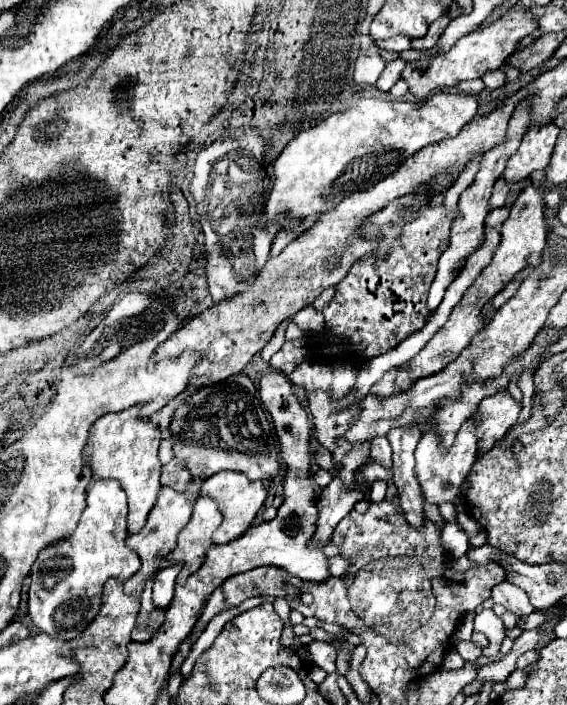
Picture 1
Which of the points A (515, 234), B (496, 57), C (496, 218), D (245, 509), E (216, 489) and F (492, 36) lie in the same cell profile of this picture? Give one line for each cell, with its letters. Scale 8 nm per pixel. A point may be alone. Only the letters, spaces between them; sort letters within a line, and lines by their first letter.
A
B F
C
D E

